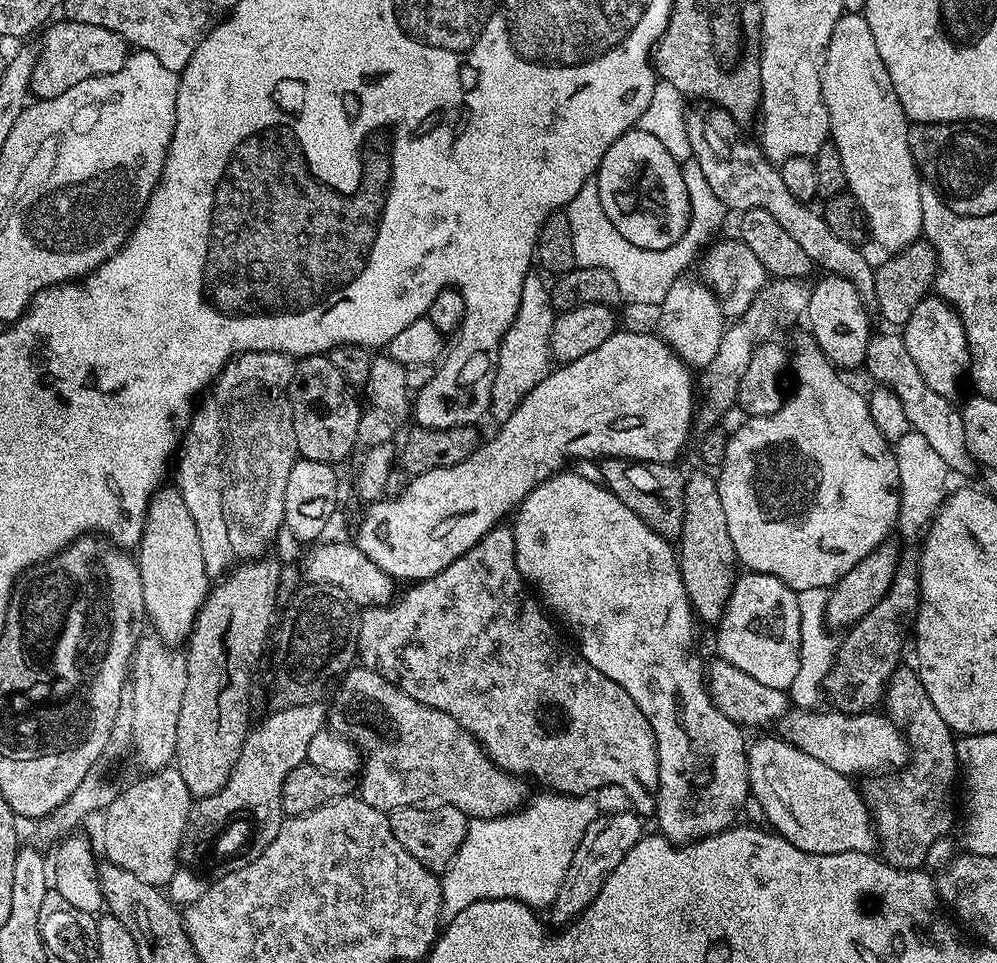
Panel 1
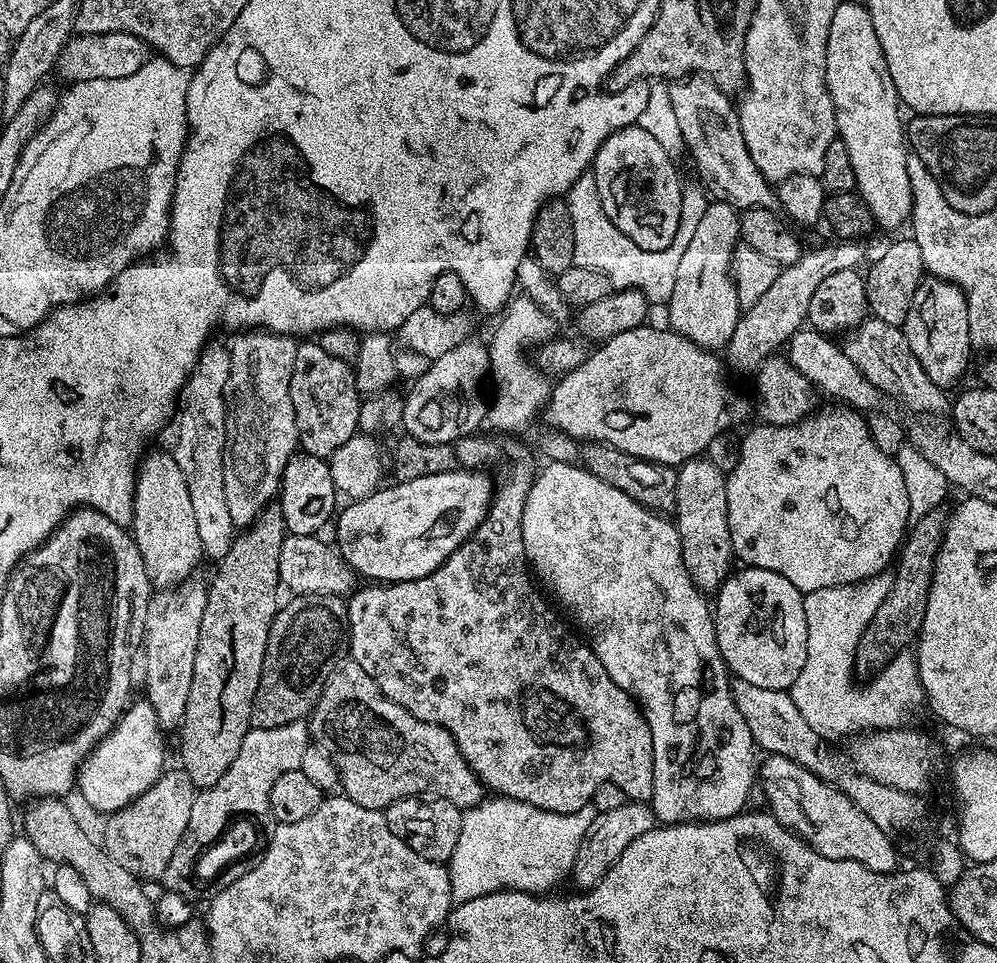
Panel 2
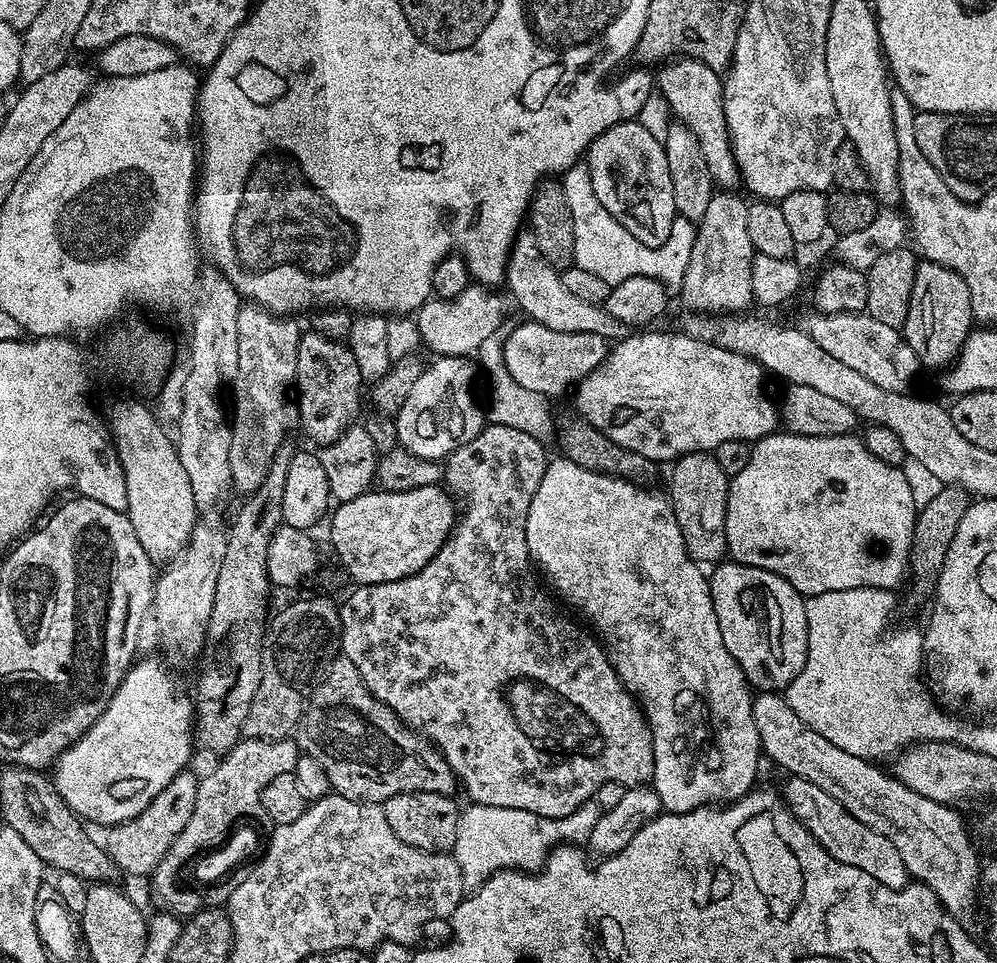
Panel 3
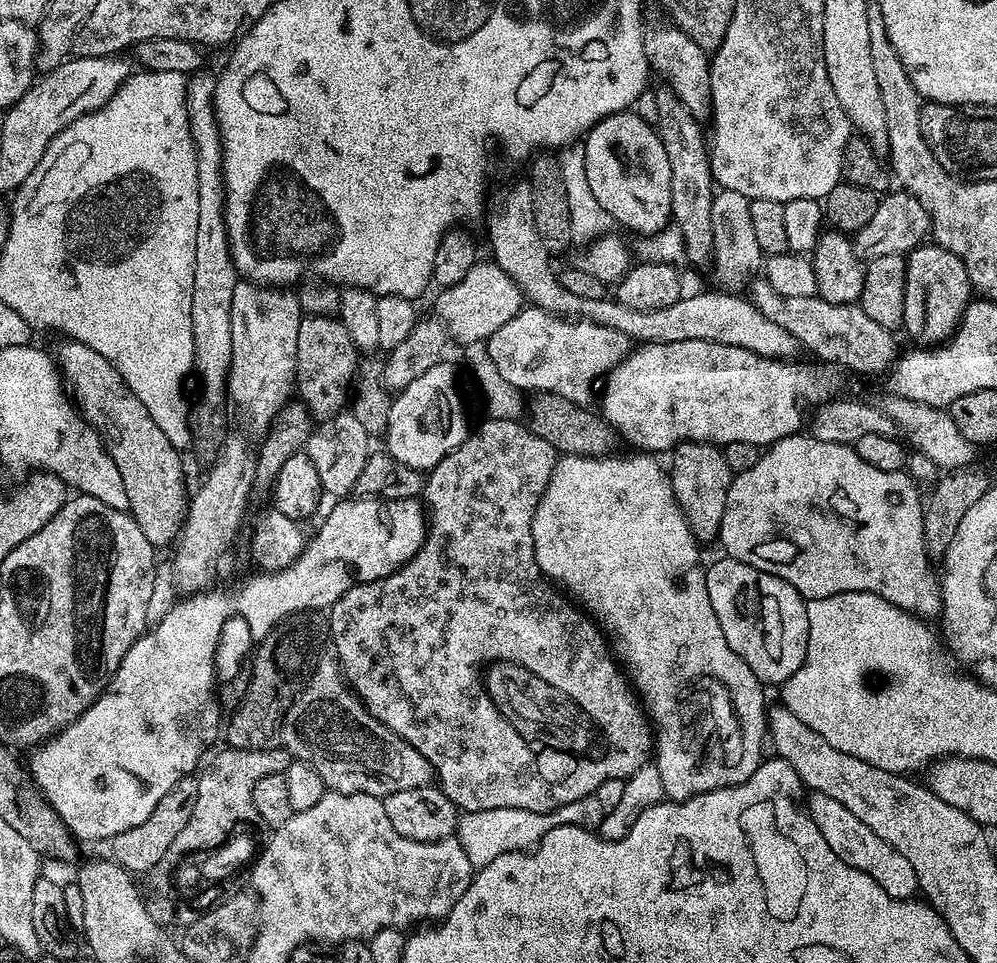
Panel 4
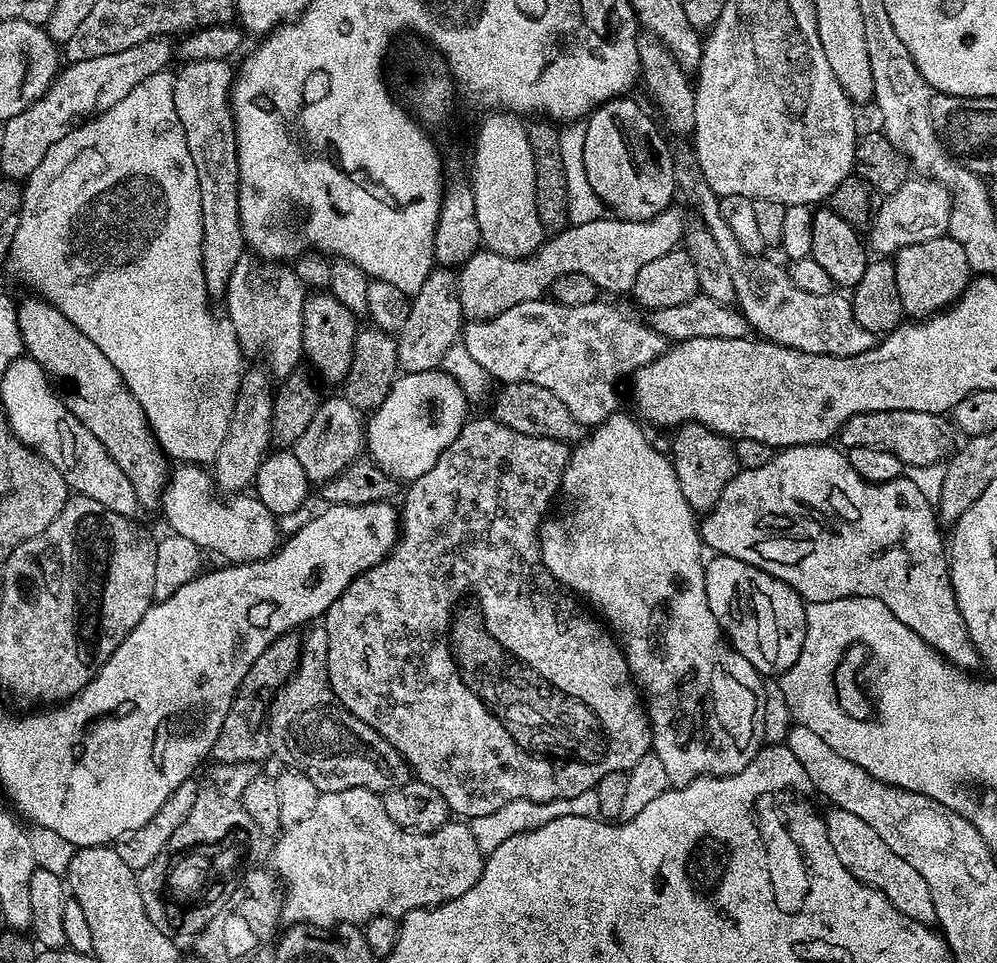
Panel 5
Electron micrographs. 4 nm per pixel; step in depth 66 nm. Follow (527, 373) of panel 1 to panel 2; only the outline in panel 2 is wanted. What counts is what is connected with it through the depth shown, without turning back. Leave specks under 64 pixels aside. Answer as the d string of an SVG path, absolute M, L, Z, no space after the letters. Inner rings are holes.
M523 294L511 301L510 310L505 311L499 320L500 325L488 344L488 357L492 363L490 380L493 385L496 383L496 397L491 397L488 405L486 424L500 434L524 434L520 432L526 431L539 416L541 419L550 395L549 381L533 367L529 357L528 360L524 357L524 351L553 339L555 332L552 331L558 328L558 324L543 312L538 302Z

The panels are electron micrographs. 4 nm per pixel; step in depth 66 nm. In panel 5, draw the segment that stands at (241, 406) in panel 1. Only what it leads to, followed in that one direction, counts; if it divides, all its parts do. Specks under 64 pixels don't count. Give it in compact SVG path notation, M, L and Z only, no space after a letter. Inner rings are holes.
M245 254L230 274L226 318L234 326L240 351L249 357L261 352L265 360L263 363L273 377L288 376L301 363L304 354L302 310L305 299L306 286L295 267L287 263L261 260L255 254Z

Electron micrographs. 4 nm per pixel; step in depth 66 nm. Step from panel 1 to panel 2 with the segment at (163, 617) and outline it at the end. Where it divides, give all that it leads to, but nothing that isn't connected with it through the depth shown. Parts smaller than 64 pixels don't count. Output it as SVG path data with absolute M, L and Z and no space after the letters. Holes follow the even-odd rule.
M171 451L150 452L141 459L136 469L136 497L132 507L130 531L142 554L142 562L146 566L146 574L153 589L172 590L183 585L195 573L192 571L195 570L196 563L202 560L202 549L194 509L190 503L190 486L186 486L186 478L182 470L178 470L178 462L172 457Z

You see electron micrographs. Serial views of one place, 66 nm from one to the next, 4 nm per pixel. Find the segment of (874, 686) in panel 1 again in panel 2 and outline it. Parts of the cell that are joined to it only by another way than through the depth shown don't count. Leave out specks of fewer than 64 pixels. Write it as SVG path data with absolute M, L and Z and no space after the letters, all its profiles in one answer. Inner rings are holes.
M938 507L925 517L916 520L909 527L904 543L900 545L898 559L894 564L896 572L891 573L890 594L886 594L870 626L866 626L856 651L857 661L861 665L865 664L866 667L872 668L871 670L884 668L920 635L922 622L926 618L926 602L934 578L934 566L940 553L944 531L948 525L949 513L944 511L943 507Z

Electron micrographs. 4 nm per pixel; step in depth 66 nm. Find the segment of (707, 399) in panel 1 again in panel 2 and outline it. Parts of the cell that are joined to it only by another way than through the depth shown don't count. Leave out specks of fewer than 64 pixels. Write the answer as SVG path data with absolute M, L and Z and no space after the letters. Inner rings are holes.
M831 242L826 248L816 248L813 252L805 251L798 262L780 268L774 286L762 294L754 306L743 309L734 334L728 339L726 364L733 373L755 373L760 364L777 350L783 349L795 332L805 327L810 310L810 301L814 299L814 290L830 274L838 270L859 269L864 260L864 244L860 242Z

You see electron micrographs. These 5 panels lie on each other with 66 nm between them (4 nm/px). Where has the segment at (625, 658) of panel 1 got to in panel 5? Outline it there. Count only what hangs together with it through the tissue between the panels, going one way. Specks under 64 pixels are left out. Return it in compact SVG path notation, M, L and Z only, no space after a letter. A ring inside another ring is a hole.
M618 410L613 416L607 416L603 422L591 429L587 438L580 440L569 451L568 465L563 478L560 479L562 500L564 496L568 509L561 516L554 517L555 515L553 515L551 518L545 519L544 523L540 525L542 562L546 566L546 570L550 570L550 574L554 579L560 581L565 589L571 590L581 601L587 602L593 609L600 608L599 615L606 621L607 627L611 629L620 647L623 648L624 656L628 660L628 669L632 671L635 683L642 693L648 713L648 723L652 726L651 751L656 752L658 758L662 758L662 762L666 766L666 778L669 785L689 784L697 780L699 776L733 776L746 770L746 766L750 766L750 762L760 753L760 749L765 743L765 681L756 668L750 666L750 662L746 662L746 658L742 658L742 654L738 654L738 650L728 643L728 637L721 630L718 618L714 618L714 610L710 610L710 602L706 598L706 578L704 577L706 549L700 539L698 516L692 511L690 502L686 502L686 497L682 494L682 486L678 486L678 478L674 474L671 459L665 453L663 456L648 441L647 434L639 428L641 425L631 415L629 416L624 413L624 410Z

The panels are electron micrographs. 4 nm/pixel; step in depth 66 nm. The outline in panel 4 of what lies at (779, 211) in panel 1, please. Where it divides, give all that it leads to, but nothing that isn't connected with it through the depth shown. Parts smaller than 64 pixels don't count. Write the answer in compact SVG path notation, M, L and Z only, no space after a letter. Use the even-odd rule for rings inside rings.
M671 22L648 28L644 33L644 55L653 73L664 79L663 83L690 110L696 121L704 122L712 114L712 95L710 94L710 56L698 42L686 35L682 29Z

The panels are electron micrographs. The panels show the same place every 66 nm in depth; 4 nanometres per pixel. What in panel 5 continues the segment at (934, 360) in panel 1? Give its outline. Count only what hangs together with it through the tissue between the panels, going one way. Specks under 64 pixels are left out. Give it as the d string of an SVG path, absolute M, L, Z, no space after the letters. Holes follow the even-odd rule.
M952 236L930 238L930 242L914 242L914 246L906 246L894 256L894 278L898 278L898 298L902 298L904 315L908 318L927 318L955 304L956 299L968 289L974 273L966 258L966 250L954 242Z

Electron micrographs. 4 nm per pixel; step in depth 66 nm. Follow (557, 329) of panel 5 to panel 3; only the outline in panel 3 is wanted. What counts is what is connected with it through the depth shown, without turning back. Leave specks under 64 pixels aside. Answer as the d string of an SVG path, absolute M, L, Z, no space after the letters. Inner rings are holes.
M523 322L509 336L503 337L506 370L520 386L534 390L549 398L560 396L564 391L575 389L601 362L608 357L609 341L598 334L585 332L559 332L541 324Z

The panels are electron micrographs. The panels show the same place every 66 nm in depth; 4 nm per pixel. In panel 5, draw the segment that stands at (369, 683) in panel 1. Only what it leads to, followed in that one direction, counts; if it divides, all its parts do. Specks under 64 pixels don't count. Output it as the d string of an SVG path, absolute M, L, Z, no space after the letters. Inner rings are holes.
M312 626L308 630L302 636L300 666L288 679L288 683L281 686L268 710L266 727L271 743L280 747L281 754L288 759L287 763L306 774L306 778L314 782L320 793L365 788L383 794L391 788L408 783L410 769L402 754L398 754L398 750L394 750L394 746L390 746L390 742L382 738L382 734L366 726L362 718L354 718L350 710L346 710L336 701L336 695L328 681L328 635L322 626Z

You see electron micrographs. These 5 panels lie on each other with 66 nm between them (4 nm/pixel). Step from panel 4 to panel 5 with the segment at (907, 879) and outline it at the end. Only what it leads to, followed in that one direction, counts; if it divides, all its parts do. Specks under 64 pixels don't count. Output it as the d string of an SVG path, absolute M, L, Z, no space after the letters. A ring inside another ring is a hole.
M829 807L824 816L824 824L828 827L830 842L834 846L834 854L842 861L842 866L854 874L863 884L876 888L887 898L906 918L914 918L914 922L922 922L929 926L936 924L934 914L934 898L930 898L930 886L906 858L898 858L871 826L866 826L862 818L857 818L841 808Z

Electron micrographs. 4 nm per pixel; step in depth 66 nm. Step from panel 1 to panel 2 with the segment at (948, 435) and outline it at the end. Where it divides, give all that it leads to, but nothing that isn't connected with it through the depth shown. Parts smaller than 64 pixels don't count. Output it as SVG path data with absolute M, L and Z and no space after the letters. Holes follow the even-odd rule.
M869 317L859 329L847 335L842 347L847 357L860 370L865 380L870 381L887 399L894 398L913 415L941 417L951 413L951 397L943 388L934 385L921 362L910 348L909 340L903 329L882 322L876 317Z

